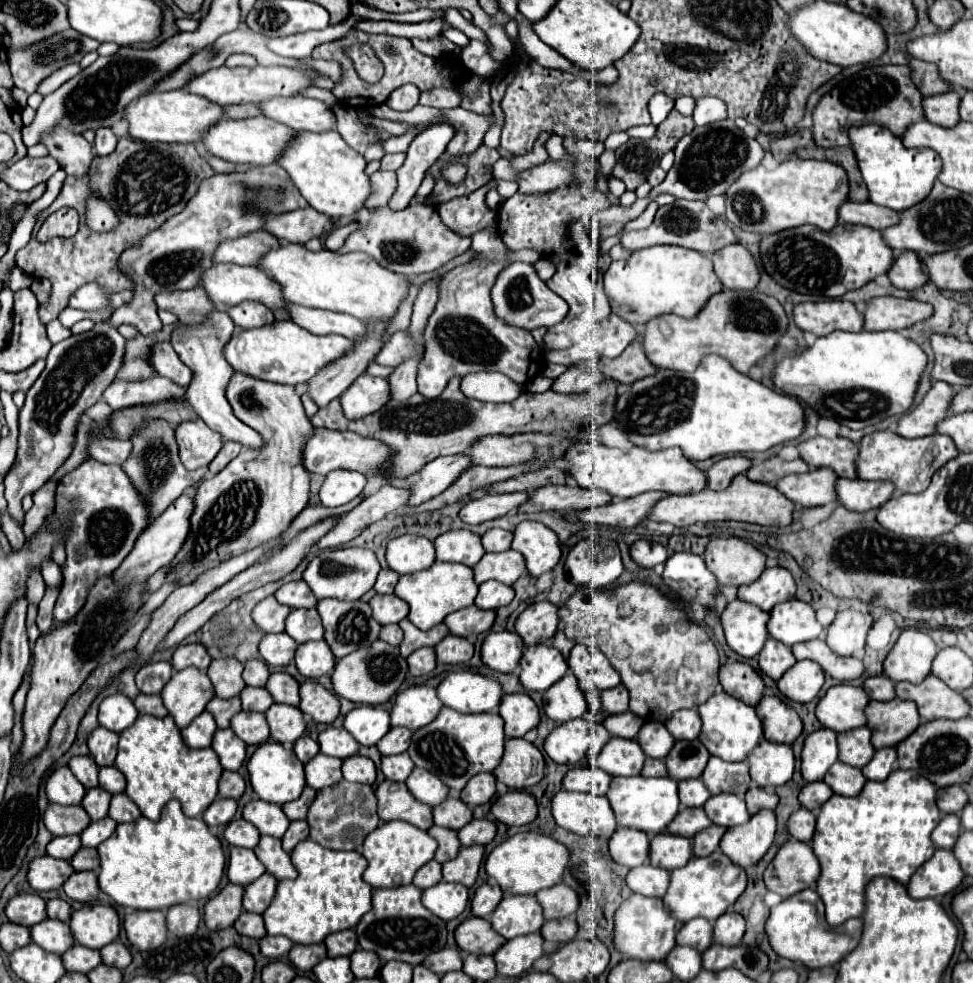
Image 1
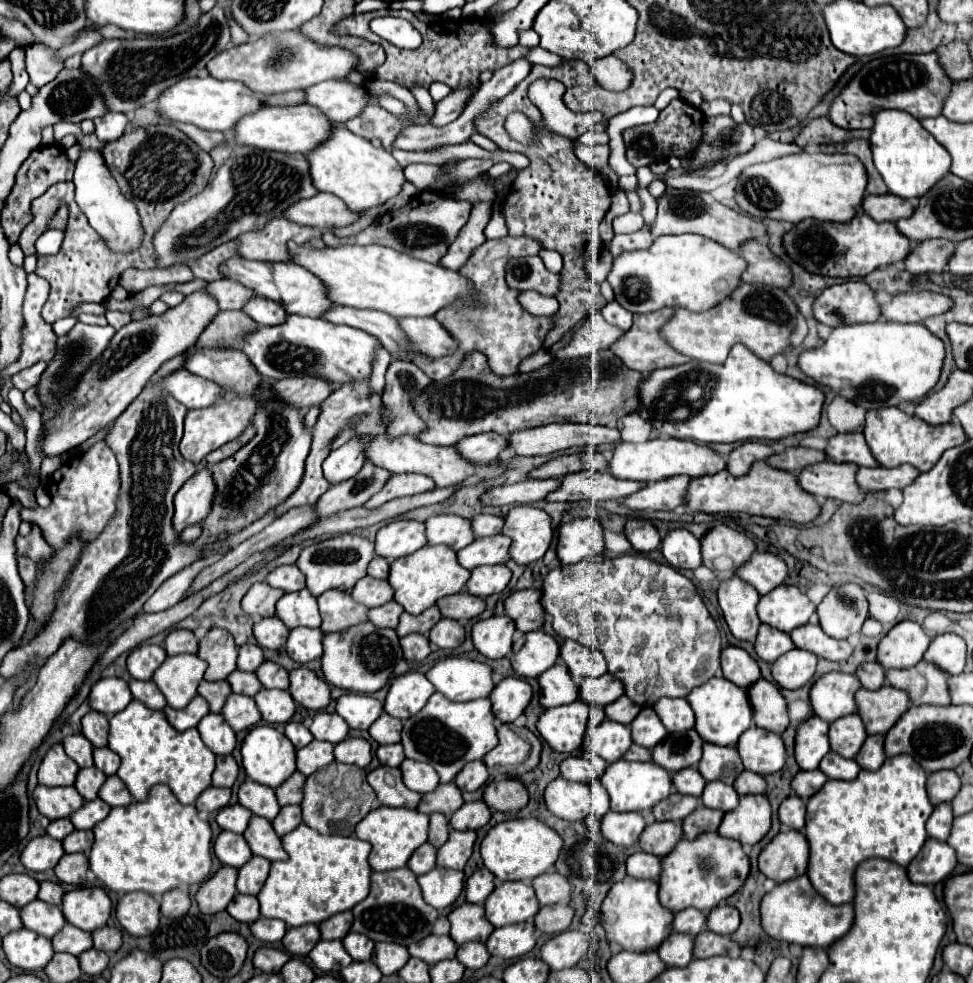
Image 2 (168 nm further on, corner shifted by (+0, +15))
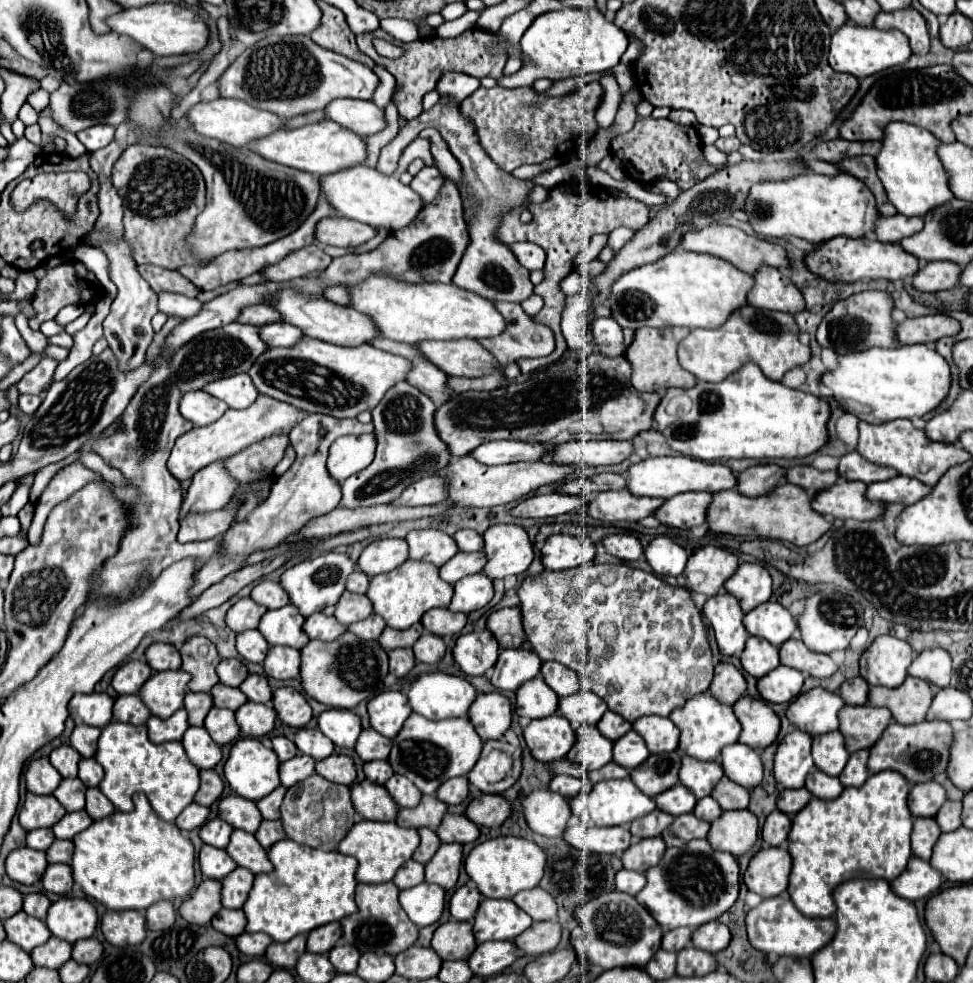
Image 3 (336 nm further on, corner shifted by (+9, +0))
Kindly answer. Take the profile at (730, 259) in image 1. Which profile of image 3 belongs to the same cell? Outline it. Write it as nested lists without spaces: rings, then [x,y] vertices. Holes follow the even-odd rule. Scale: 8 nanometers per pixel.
[[[764,265],[754,273],[754,287],[748,293],[748,305],[758,309],[798,313],[804,307],[804,299],[786,273]]]

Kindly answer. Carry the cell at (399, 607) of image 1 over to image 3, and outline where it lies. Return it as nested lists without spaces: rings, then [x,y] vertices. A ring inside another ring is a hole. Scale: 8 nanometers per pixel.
[[[344,591],[340,601],[336,603],[334,617],[338,617],[338,621],[342,625],[352,625],[356,621],[362,621],[362,619],[370,617],[372,613],[374,613],[374,609],[372,609],[372,603],[366,595]]]

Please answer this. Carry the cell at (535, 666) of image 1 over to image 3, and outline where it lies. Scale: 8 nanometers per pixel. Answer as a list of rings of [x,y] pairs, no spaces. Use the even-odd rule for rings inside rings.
[[[504,649],[494,665],[492,685],[502,691],[516,691],[522,683],[540,675],[542,659],[528,649]]]

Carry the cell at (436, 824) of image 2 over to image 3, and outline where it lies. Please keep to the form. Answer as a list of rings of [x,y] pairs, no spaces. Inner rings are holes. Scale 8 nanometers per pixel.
[[[426,827],[418,829],[418,833],[420,833],[422,841],[420,841],[420,847],[416,849],[416,853],[412,855],[412,859],[416,859],[418,863],[428,863],[440,847],[440,839],[432,829],[426,829]]]

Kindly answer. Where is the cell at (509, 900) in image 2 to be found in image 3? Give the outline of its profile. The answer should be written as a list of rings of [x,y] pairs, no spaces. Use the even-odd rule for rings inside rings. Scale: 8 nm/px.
[[[484,899],[474,917],[474,937],[478,943],[492,939],[514,941],[532,925],[532,917],[512,899]]]

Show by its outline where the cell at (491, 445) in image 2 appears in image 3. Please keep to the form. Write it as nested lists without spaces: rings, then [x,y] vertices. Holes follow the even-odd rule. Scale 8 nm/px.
[[[488,441],[478,445],[470,455],[482,465],[502,465],[516,461],[542,459],[548,451],[548,445],[540,443],[516,443],[516,441]]]

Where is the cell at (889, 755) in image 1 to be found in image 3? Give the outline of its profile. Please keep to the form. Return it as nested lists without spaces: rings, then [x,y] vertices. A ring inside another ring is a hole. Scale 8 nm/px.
[[[858,751],[850,755],[850,761],[846,763],[844,771],[840,773],[840,781],[844,787],[860,787],[866,783],[870,771],[868,771],[868,751]]]

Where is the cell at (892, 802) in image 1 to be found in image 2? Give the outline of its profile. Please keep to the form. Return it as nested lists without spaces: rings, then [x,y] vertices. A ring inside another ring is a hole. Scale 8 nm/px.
[[[893,756],[883,762],[877,772],[861,770],[855,780],[827,780],[823,788],[807,800],[807,822],[805,822],[805,838],[809,842],[809,866],[807,876],[813,888],[831,904],[851,902],[855,896],[853,872],[859,862],[867,858],[885,858],[897,862],[899,866],[907,866],[921,850],[927,832],[925,822],[933,812],[933,806],[925,792],[925,770],[911,760],[911,756]]]

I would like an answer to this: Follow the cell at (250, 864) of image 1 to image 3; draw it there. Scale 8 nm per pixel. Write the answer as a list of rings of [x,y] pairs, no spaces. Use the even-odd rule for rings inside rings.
[[[204,845],[198,859],[200,859],[200,869],[204,877],[218,879],[218,881],[230,875],[238,867],[234,859],[226,853],[226,849],[216,849],[212,845]]]

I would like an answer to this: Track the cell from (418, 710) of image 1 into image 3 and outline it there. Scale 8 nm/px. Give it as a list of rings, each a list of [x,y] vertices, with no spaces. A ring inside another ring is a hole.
[[[384,691],[368,703],[368,713],[370,725],[384,737],[392,739],[398,735],[404,721],[410,717],[412,707],[402,691]]]

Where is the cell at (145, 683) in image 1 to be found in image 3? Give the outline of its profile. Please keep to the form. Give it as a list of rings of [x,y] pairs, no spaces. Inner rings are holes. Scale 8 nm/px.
[[[128,661],[122,667],[118,667],[112,679],[112,687],[120,695],[138,693],[140,687],[150,679],[150,675],[152,675],[152,669],[146,661]]]

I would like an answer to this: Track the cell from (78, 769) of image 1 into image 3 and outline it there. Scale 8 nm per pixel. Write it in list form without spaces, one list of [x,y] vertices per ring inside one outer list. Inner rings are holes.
[[[60,745],[50,753],[50,763],[58,769],[62,777],[76,777],[80,759],[82,757],[78,755],[78,751],[74,751],[74,747],[70,745]]]

